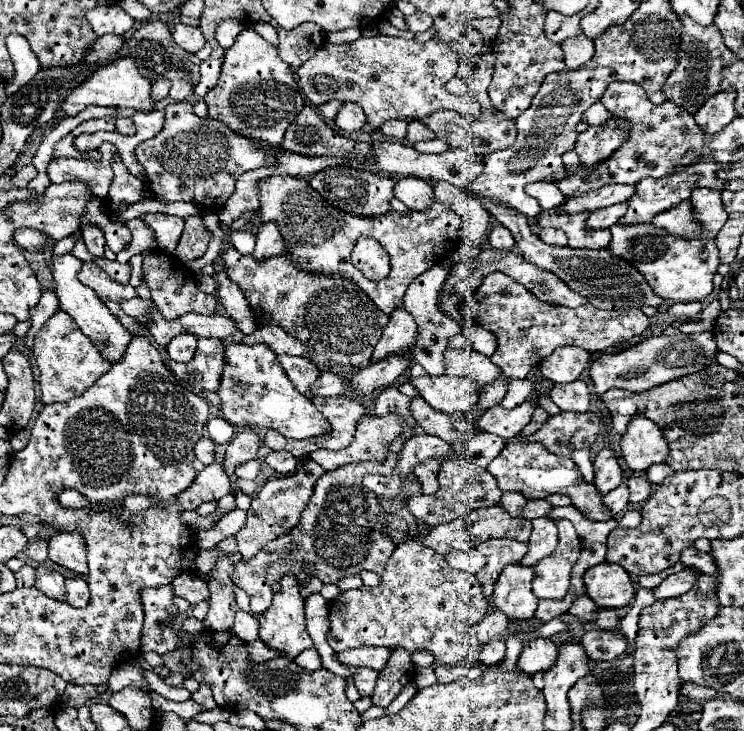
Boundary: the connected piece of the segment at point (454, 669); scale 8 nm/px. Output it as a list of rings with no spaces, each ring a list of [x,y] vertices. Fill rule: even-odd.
[[[456,664],[456,666],[436,666],[434,672],[436,672],[440,684],[450,684],[450,682],[454,682],[454,680],[458,680],[458,678],[472,676],[472,674],[476,674],[476,672],[478,672],[476,676],[482,674],[482,670],[478,670],[478,668],[468,668],[468,666],[462,666],[462,664]]]

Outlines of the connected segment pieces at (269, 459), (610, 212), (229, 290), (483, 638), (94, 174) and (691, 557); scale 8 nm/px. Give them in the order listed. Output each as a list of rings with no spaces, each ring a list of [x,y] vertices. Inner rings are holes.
[[[270,452],[270,454],[266,456],[266,464],[268,464],[272,470],[280,472],[282,476],[286,476],[286,474],[292,474],[292,472],[296,470],[298,460],[296,460],[292,454],[288,454],[288,452]]]
[[[616,204],[608,208],[600,208],[598,212],[592,212],[586,220],[586,228],[610,228],[612,224],[618,222],[620,216],[626,214],[626,204]]]
[[[220,264],[216,270],[216,282],[218,282],[218,298],[226,314],[238,322],[238,328],[244,334],[252,334],[256,330],[256,322],[250,312],[250,304],[248,300],[244,300],[244,292],[240,292],[240,286],[234,282],[228,282],[224,264]]]
[[[490,612],[482,618],[480,624],[476,624],[476,634],[478,634],[478,640],[482,644],[494,640],[494,638],[500,638],[506,630],[508,630],[508,624],[510,620],[506,616],[500,616],[500,612]]]
[[[105,142],[103,158],[98,162],[78,160],[78,158],[56,158],[48,166],[48,176],[52,182],[66,182],[66,180],[82,180],[90,186],[94,196],[104,196],[112,182],[112,157],[117,152],[116,147]]]
[[[686,548],[686,550],[680,554],[680,562],[682,562],[684,566],[698,568],[698,570],[700,570],[702,574],[706,574],[706,576],[714,576],[714,578],[716,578],[716,574],[718,574],[712,556],[706,554],[706,552],[700,552],[700,550],[696,550],[696,548]]]

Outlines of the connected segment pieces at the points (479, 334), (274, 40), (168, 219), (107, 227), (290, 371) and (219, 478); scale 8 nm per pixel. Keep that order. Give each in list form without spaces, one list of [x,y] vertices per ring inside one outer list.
[[[464,326],[462,332],[468,336],[468,340],[472,342],[474,350],[478,350],[478,352],[482,352],[486,356],[494,354],[494,350],[496,350],[496,336],[492,332],[488,332],[488,330],[480,328],[480,326]]]
[[[260,22],[258,26],[254,26],[254,30],[262,36],[262,38],[266,38],[274,48],[278,46],[278,32],[270,26],[270,24],[264,24],[264,22]]]
[[[146,214],[142,220],[154,230],[158,238],[158,246],[164,252],[174,252],[180,242],[180,232],[184,228],[184,218],[170,214]]]
[[[104,220],[104,224],[100,224],[100,228],[106,234],[106,244],[112,252],[117,254],[120,252],[128,242],[130,242],[130,230],[124,224],[116,224],[112,220]]]
[[[278,356],[284,372],[292,380],[292,384],[306,396],[312,396],[312,384],[320,378],[322,370],[316,368],[308,358],[298,358],[298,356]]]
[[[216,460],[196,474],[196,480],[184,492],[180,492],[180,496],[176,496],[176,502],[184,510],[196,510],[202,502],[220,500],[220,496],[226,496],[228,492],[230,492],[230,480],[220,460]]]

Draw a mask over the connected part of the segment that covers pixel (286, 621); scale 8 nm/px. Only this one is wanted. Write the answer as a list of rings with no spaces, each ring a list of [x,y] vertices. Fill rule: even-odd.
[[[284,574],[284,578],[280,580],[282,589],[280,592],[276,592],[273,595],[272,606],[256,616],[258,622],[260,622],[260,638],[270,646],[270,648],[276,648],[276,650],[282,650],[284,656],[288,658],[296,658],[302,650],[310,648],[312,646],[312,638],[306,630],[306,612],[304,612],[304,598],[300,596],[300,584],[296,580],[296,576],[292,574]]]

